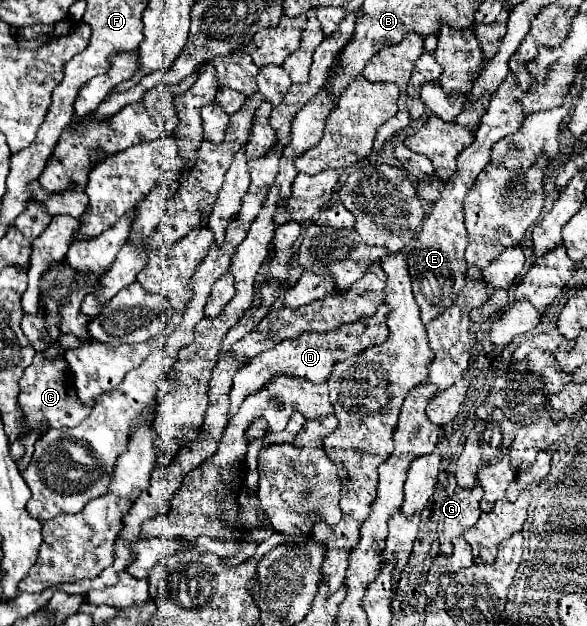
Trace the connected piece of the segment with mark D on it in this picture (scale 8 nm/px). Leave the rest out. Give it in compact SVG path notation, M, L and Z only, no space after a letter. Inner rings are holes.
M382 304L370 320L354 322L354 324L342 324L340 328L330 330L330 332L306 332L306 334L300 334L294 340L282 340L272 350L266 350L266 352L258 354L256 358L252 358L234 376L234 384L232 384L232 390L230 390L230 418L236 414L236 410L246 400L246 396L262 390L276 376L304 378L304 380L310 380L312 384L326 382L330 372L332 372L332 366L336 362L346 360L354 354L362 352L368 346L382 344L384 338L388 338L388 326L384 324L388 312L390 312L388 304Z

